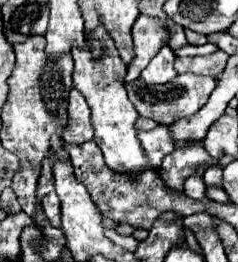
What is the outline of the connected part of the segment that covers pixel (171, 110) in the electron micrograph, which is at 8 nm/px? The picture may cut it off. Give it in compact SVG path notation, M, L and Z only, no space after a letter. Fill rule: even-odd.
M179 74L173 82L163 84L163 86L145 84L145 80L141 80L141 78L137 78L131 84L125 84L125 88L129 92L129 100L139 110L139 116L153 118L159 124L173 124L179 118L193 116L207 102L207 98L211 96L215 86L217 86L217 82L211 76L195 76L195 74Z

